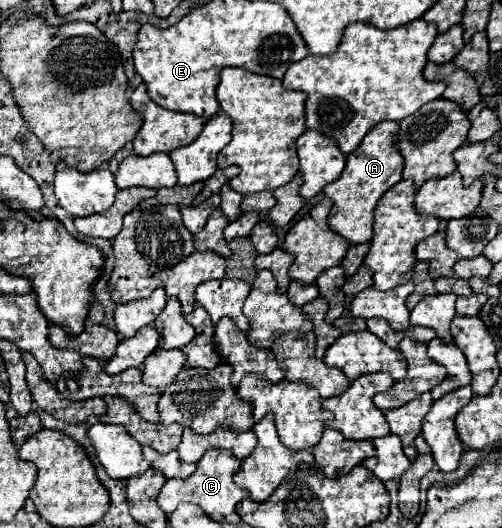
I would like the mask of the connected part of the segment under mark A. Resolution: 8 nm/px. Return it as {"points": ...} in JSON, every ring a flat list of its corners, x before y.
{"points":[[380,122,376,124,362,140,356,152,346,156,346,168,338,180,324,188,324,194,334,202,328,224,330,228,344,236,352,244,362,244,372,240,374,208,382,194,402,180,402,154,398,150,398,122]]}

